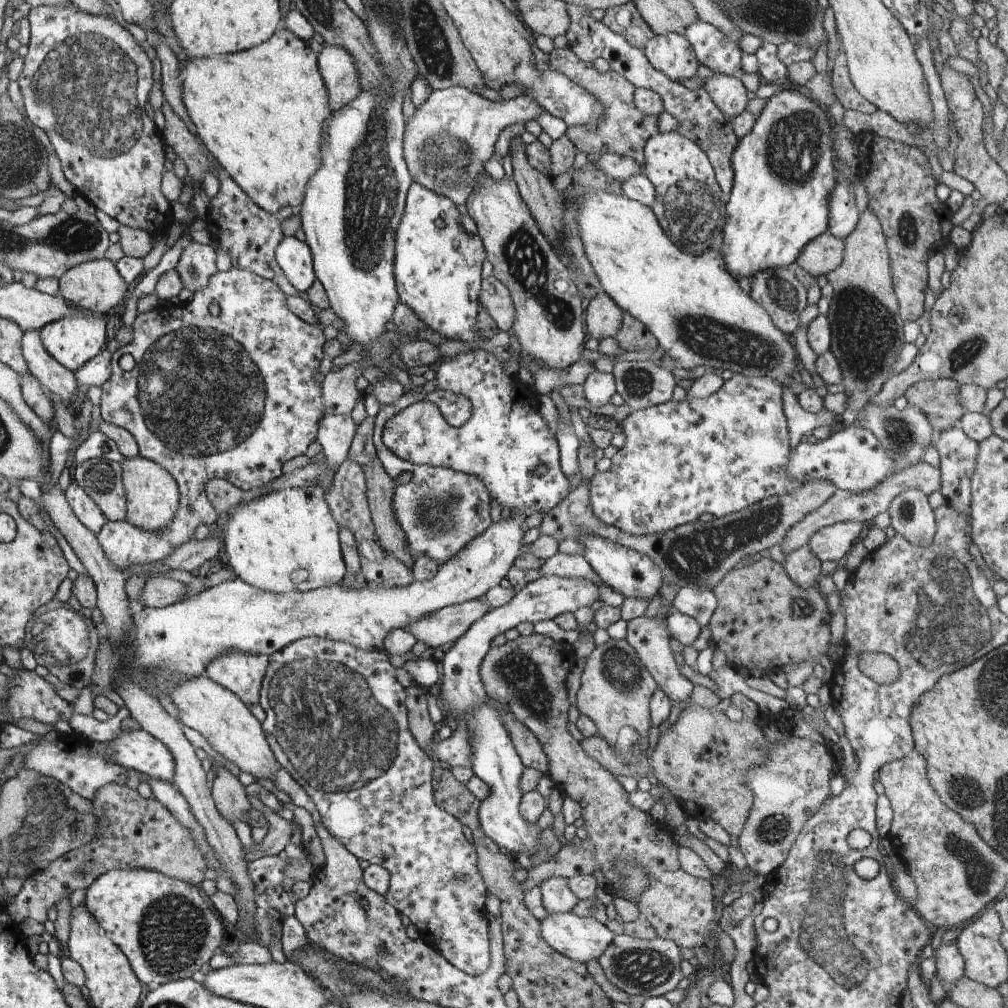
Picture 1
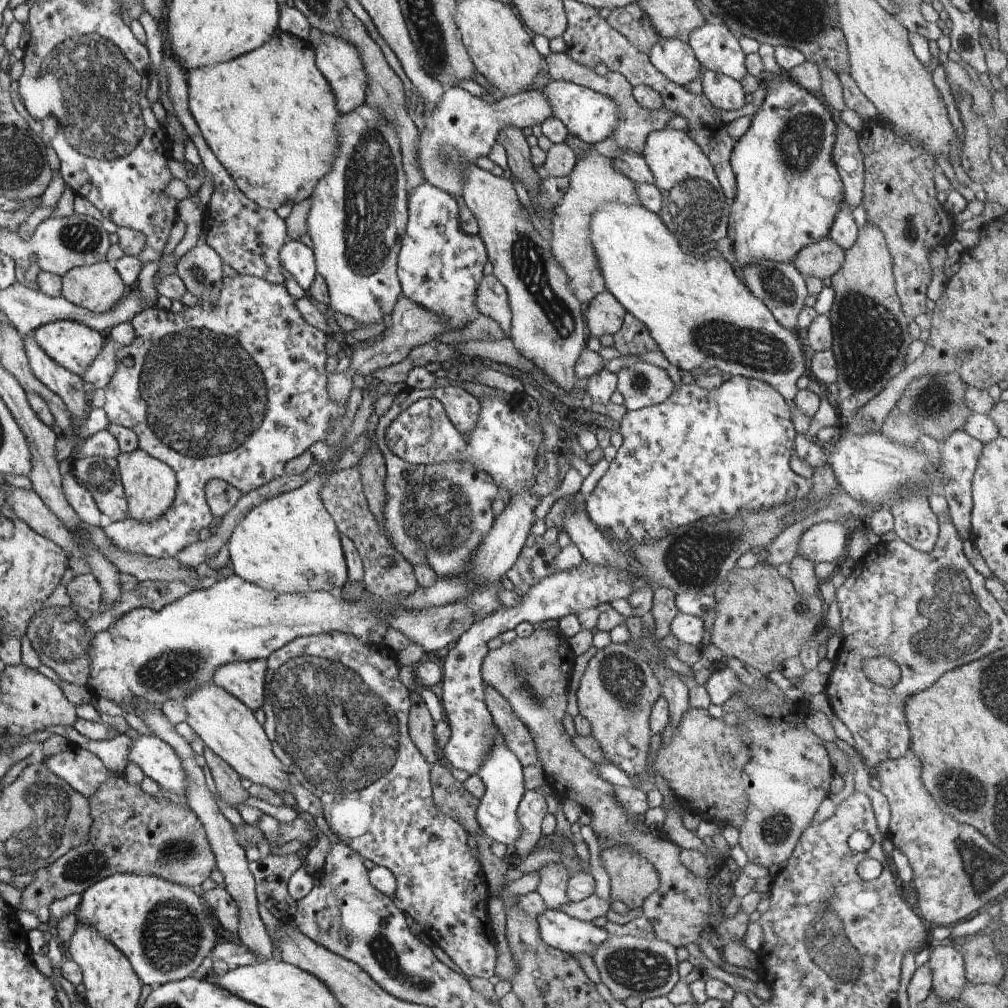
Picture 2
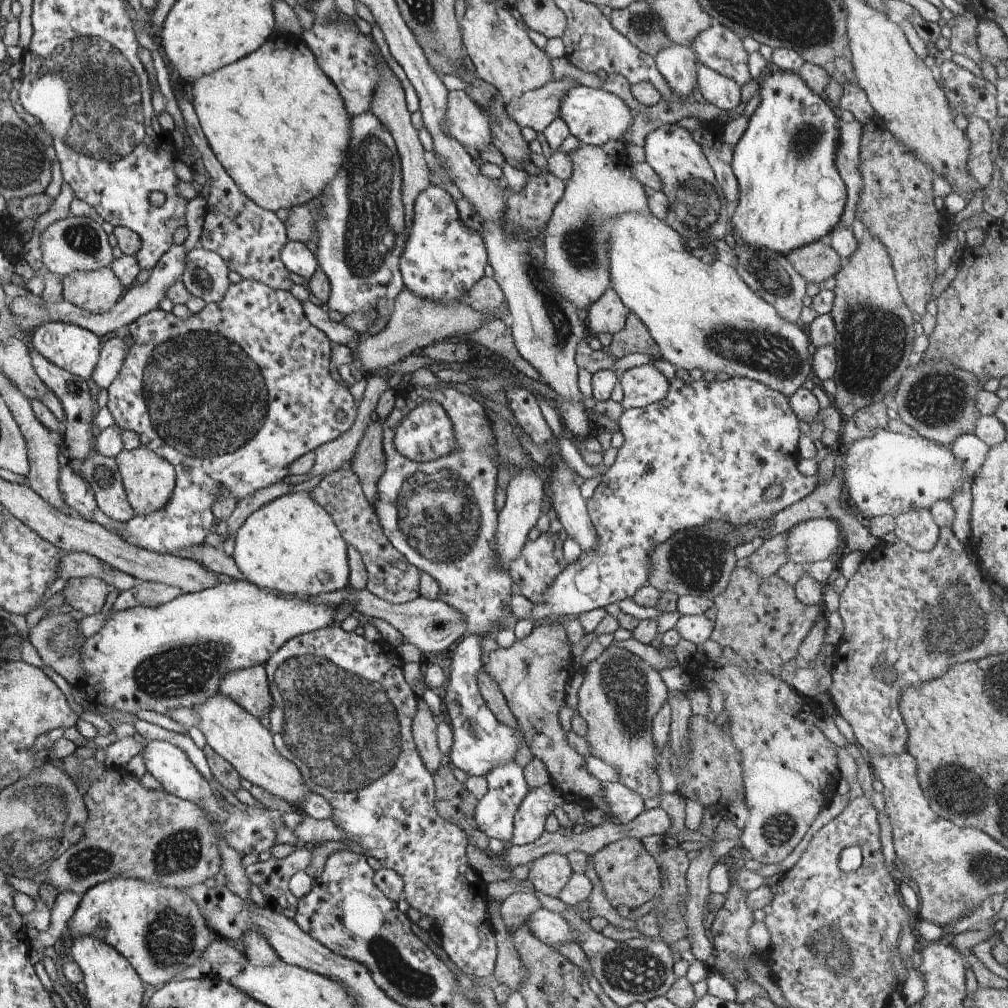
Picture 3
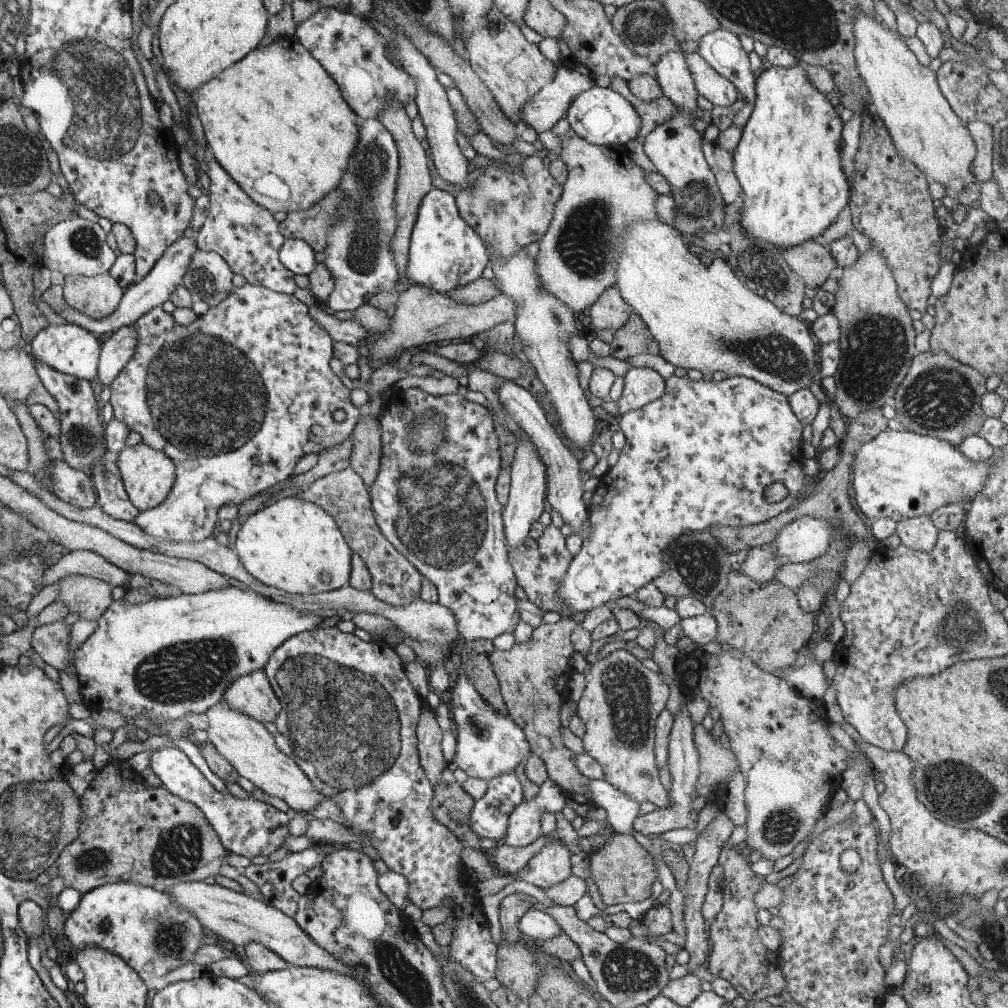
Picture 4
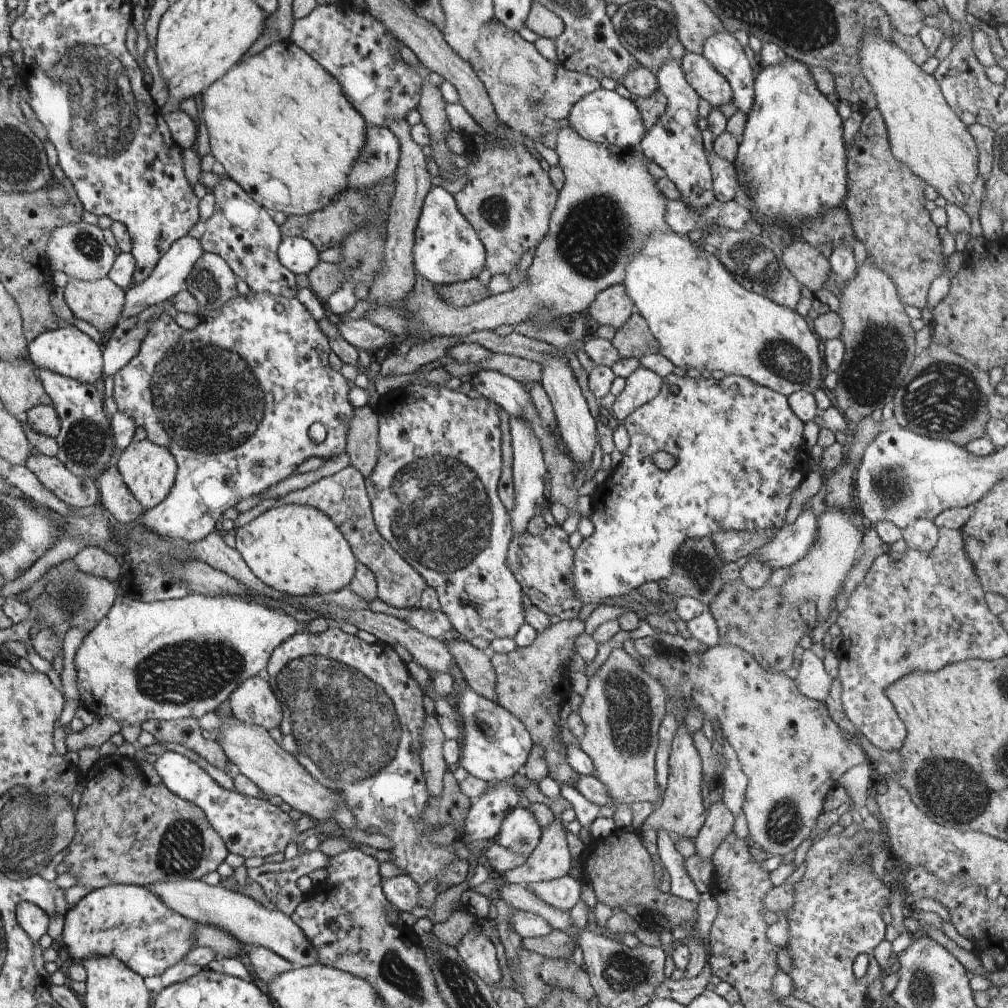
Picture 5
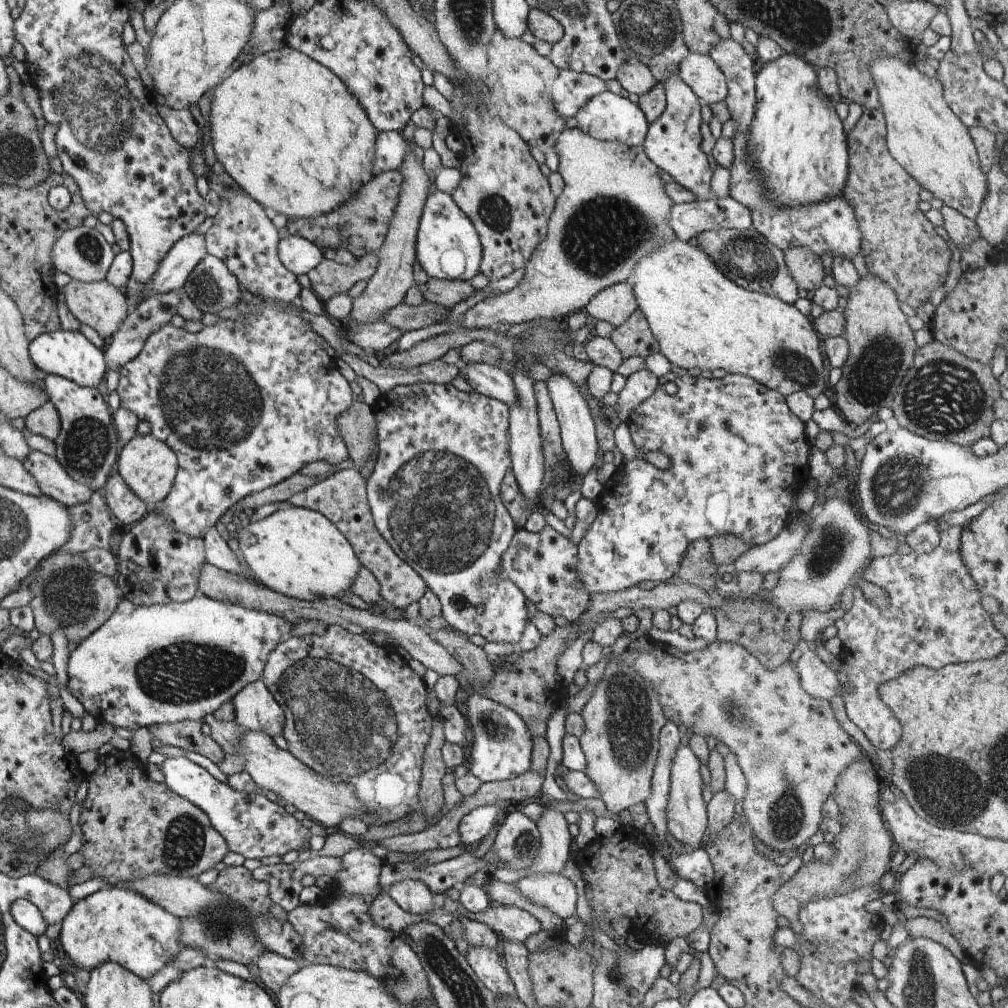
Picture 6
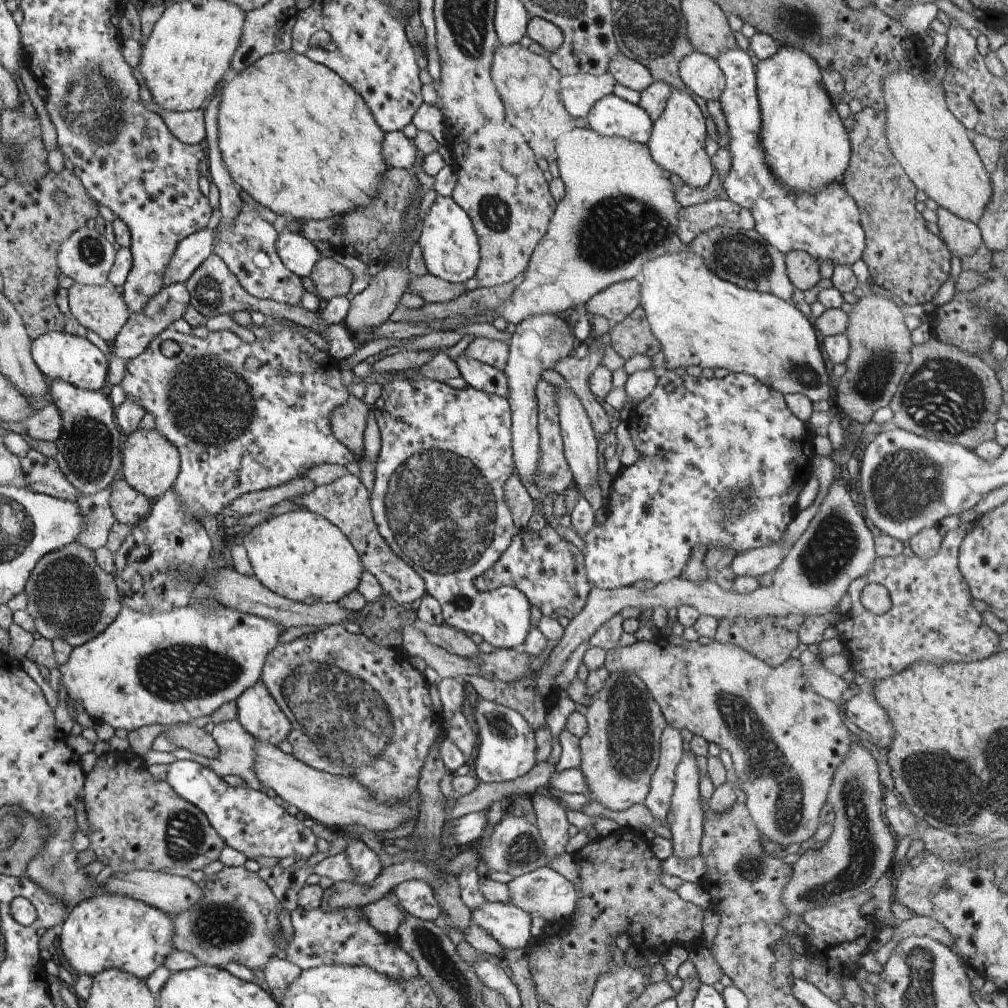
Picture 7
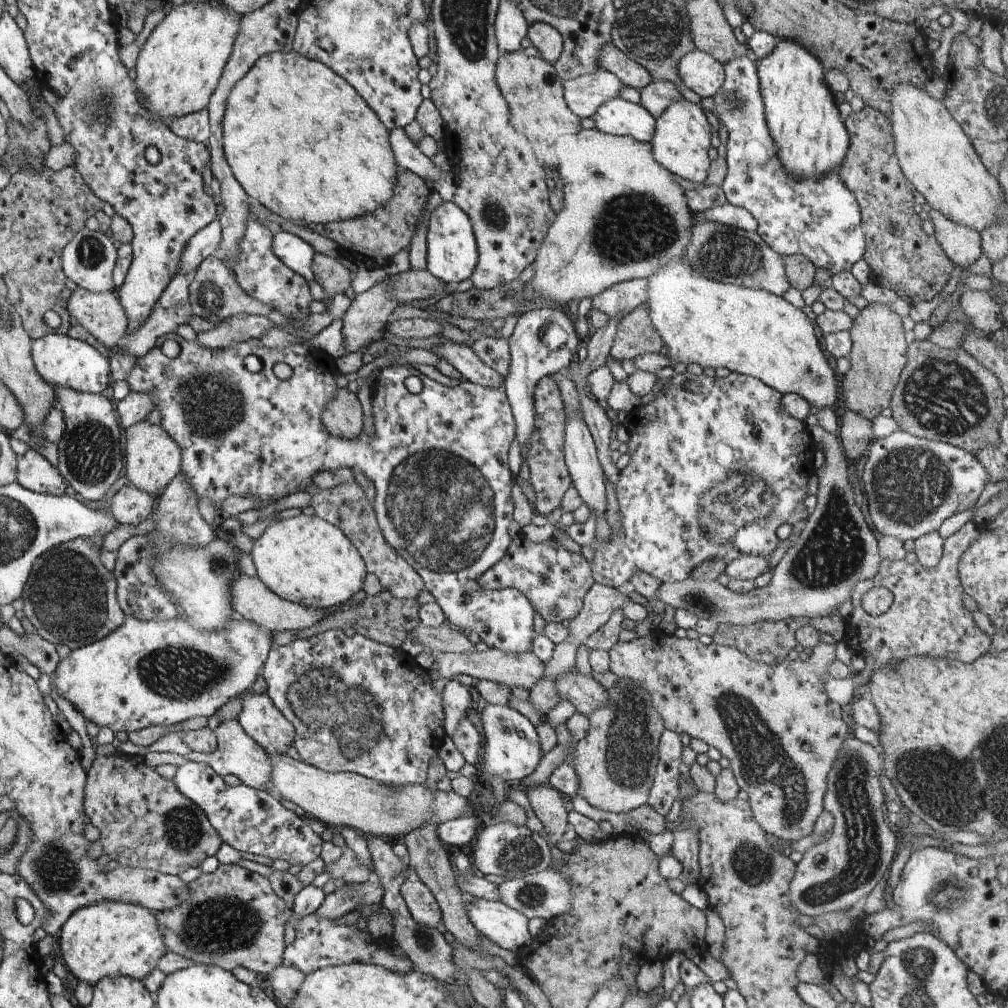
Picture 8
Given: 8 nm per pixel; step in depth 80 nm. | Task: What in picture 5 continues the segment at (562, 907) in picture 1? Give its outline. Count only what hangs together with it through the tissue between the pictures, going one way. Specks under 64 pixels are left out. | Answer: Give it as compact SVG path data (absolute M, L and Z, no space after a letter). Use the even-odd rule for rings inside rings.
M562 818L541 828L541 839L533 853L519 866L504 871L501 876L506 883L528 884L549 881L569 874L573 861Z

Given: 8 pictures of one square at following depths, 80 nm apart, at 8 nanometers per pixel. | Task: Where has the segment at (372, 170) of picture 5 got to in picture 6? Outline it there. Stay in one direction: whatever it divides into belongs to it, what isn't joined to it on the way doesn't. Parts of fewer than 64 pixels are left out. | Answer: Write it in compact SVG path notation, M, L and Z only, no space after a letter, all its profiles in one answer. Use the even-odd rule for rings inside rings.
M379 131L377 134L377 157L374 159L374 174L399 170L409 148L407 139L398 131Z

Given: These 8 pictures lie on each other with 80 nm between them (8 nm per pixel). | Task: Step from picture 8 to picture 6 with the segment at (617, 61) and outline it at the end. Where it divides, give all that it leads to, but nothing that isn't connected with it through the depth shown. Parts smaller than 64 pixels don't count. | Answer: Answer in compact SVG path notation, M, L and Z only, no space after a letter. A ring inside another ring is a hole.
M628 59L620 65L615 79L629 93L638 95L646 94L657 83L652 71L644 63Z

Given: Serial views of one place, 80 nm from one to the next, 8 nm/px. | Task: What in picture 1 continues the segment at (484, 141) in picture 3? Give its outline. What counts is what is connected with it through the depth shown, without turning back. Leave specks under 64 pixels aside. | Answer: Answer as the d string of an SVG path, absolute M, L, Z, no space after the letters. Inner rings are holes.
M448 87L447 89L433 89L429 98L421 108L416 108L414 118L408 119L403 139L403 157L405 158L409 173L414 181L423 184L426 188L449 198L454 204L465 204L467 196L478 185L478 178L486 173L484 162L492 158L494 144L497 137L506 126L515 122L526 124L537 119L546 112L530 95L524 93L510 99L492 101L482 95L468 90L466 87Z

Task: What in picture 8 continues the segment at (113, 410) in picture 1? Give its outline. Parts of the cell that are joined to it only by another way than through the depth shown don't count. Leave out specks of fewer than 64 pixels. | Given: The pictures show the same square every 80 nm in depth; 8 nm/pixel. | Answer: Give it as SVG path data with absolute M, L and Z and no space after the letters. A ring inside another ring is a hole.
M170 333L166 336L163 336L162 338L160 338L160 340L158 340L157 345L155 347L152 347L149 351L148 354L146 354L146 356L140 357L138 358L138 361L136 362L136 366L134 366L134 368L132 369L130 376L127 378L127 382L130 385L130 389L131 391L134 392L139 392L139 393L148 393L151 394L154 398L155 398L155 408L160 410L160 412L162 413L162 421L161 421L161 427L166 430L166 432L168 432L168 434L170 434L170 436L181 446L182 450L184 450L184 463L181 466L181 472L185 474L185 477L190 481L190 484L193 486L193 489L197 492L197 499L200 501L202 498L204 497L208 497L210 498L210 500L212 500L213 502L216 503L216 508L219 511L220 510L220 506L221 506L221 502L224 500L228 500L228 498L230 498L230 496L234 496L234 495L238 495L239 497L246 497L246 496L250 496L250 498L252 498L252 501L254 502L254 498L258 498L260 500L262 500L263 505L267 505L267 504L271 504L272 502L276 502L279 498L284 497L286 495L292 494L294 492L298 492L298 491L304 491L305 488L312 483L312 478L314 478L315 474L318 474L319 472L324 472L324 471L333 471L336 469L343 469L343 468L349 468L350 470L352 468L354 468L354 470L360 470L360 472L364 473L367 478L370 478L371 483L374 484L374 488L375 488L375 502L373 504L373 508L374 508L374 512L377 518L377 523L379 524L379 529L382 531L382 536L384 536L384 540L386 540L386 542L392 547L394 548L394 550L400 555L402 556L402 558L404 558L404 560L406 560L406 562L422 577L422 580L424 580L424 584L425 584L425 589L430 591L437 599L437 603L442 607L443 613L445 614L445 618L446 621L448 621L450 624L452 624L454 627L456 628L460 628L460 630L468 633L469 631L476 631L478 633L478 636L480 636L481 640L483 640L484 642L486 642L486 644L489 647L501 650L503 653L506 654L522 654L522 653L529 653L531 651L531 646L532 646L532 641L533 638L535 637L535 631L534 631L534 613L535 610L533 609L533 606L531 605L531 602L529 601L529 598L523 593L520 592L520 590L515 589L514 587L506 587L503 589L485 589L482 588L480 586L479 583L479 578L489 569L492 568L497 562L500 562L500 560L502 560L502 558L504 558L504 555L506 554L506 551L508 550L508 547L510 546L511 543L511 539L512 536L510 536L510 532L509 532L509 526L510 523L512 522L513 519L513 502L512 502L512 495L511 495L511 484L514 482L514 476L512 475L512 473L510 473L510 467L508 467L508 459L507 459L507 452L508 450L510 450L510 443L512 442L512 440L514 440L515 438L515 420L511 411L511 407L509 406L509 400L507 399L507 394L505 393L505 388L504 387L496 387L496 388L488 388L485 386L482 386L481 384L474 384L473 382L467 381L466 379L463 379L462 381L460 381L459 384L456 384L456 386L445 386L444 384L437 382L436 380L429 378L428 376L422 374L422 372L420 372L418 369L412 367L412 365L398 365L397 363L393 364L390 367L384 367L381 370L381 376L378 379L377 383L374 386L375 392L372 395L371 398L371 405L372 405L372 417L373 417L373 425L375 430L375 434L370 438L365 434L361 434L358 435L355 439L341 439L340 437L334 437L333 435L331 435L329 433L329 431L326 430L326 427L324 426L324 422L322 422L322 412L324 412L324 408L326 408L326 406L328 406L329 402L333 400L334 396L336 396L336 382L334 382L334 372L332 372L332 366L330 366L330 364L326 364L326 362L330 362L330 358L328 358L328 356L326 356L326 354L324 354L324 352L316 352L316 348L312 348L312 347L307 347L306 345L300 345L300 344L295 344L292 345L290 347L287 348L268 348L268 347L252 347L251 345L247 344L246 342L244 343L236 343L233 345L230 345L229 347L226 347L225 349L222 350L213 350L211 351L210 349L206 349L205 347L202 347L200 343L198 343L196 340L195 341L189 341L186 340L184 338L181 338L180 335L178 335L177 333ZM165 339L174 339L176 340L180 347L181 347L181 352L178 356L176 356L175 358L169 358L168 356L164 355L162 353L162 349L161 349L161 343L162 341L164 341ZM248 354L254 354L254 356L257 356L259 358L259 360L261 361L261 370L258 371L257 373L253 373L250 372L246 369L246 367L244 367L244 358L246 358L246 356L248 356ZM278 362L284 362L284 364L288 364L288 366L290 366L290 368L292 368L292 375L290 376L290 378L286 379L286 380L281 380L278 379L278 377L276 377L276 375L274 375L274 372L272 371L272 367L274 366L274 364L278 363ZM204 374L206 374L206 376L216 376L216 378L222 378L222 380L224 380L224 382L228 382L228 384L234 384L234 386L236 386L236 390L238 390L238 392L240 392L240 394L242 394L242 402L244 402L244 404L242 404L242 412L240 412L240 406L236 406L236 404L238 404L238 400L236 400L236 396L238 396L238 394L236 394L236 392L234 392L234 390L232 390L232 388L226 388L226 390L224 390L224 388L220 388L220 386L214 386L214 388L208 388L208 392L210 392L210 398L212 398L212 400L214 400L214 402L216 402L216 410L218 410L218 412L216 412L216 414L218 414L218 416L216 416L216 420L214 420L214 424L216 424L216 426L220 426L220 428L230 428L230 424L232 424L232 422L236 422L236 424L234 424L234 426L232 426L232 428L230 428L230 440L250 440L250 482L248 482L248 470L246 470L246 454L244 454L244 458L242 458L242 448L244 448L244 446L246 446L246 442L236 442L236 444L234 444L234 442L230 442L230 440L228 440L228 442L224 442L224 446L222 446L222 444L220 444L220 448L218 448L218 446L214 446L214 444L212 444L212 442L208 442L208 440L206 440L206 438L204 438L204 440L202 440L202 438L200 438L200 436L198 436L198 432L196 432L196 430L192 430L192 426L190 426L190 424L188 424L188 422L186 422L186 412L184 412L184 400L182 400L182 398L176 398L176 396L178 396L178 392L180 392L180 388L182 388L182 384L184 384L184 382L188 382L188 380L190 380L190 378L192 378L192 376L194 376L194 378L198 378L198 376L204 376ZM410 375L416 375L418 376L421 381L423 382L423 388L422 391L419 394L412 394L410 393L407 389L406 386L404 385L404 379L408 378L408 376ZM232 446L234 446L234 474L232 474L232 466L230 466L230 464L232 464L232 456L230 456L230 452L232 452Z

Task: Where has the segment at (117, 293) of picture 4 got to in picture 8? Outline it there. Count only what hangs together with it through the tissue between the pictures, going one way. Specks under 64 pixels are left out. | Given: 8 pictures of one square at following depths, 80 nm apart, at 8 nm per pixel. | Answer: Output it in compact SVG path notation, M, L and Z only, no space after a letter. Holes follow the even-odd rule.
M78 287L66 302L67 311L110 350L127 334L126 310L110 291L95 293Z

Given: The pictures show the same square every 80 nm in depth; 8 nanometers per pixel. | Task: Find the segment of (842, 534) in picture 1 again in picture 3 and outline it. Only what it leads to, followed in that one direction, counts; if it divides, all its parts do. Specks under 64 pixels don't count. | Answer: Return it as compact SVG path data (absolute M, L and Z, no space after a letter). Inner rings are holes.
M810 519L795 524L785 533L787 560L796 564L812 564L832 559L837 561L836 548L840 544L838 522L828 519Z

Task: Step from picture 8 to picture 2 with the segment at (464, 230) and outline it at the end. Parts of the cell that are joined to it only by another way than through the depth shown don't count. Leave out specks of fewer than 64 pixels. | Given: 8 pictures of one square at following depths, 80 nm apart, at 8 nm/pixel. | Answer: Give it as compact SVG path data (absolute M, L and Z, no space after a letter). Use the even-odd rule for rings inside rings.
M430 183L412 189L407 201L407 227L401 241L397 275L401 292L443 318L448 330L462 328L477 314L475 296L483 279L487 250L479 234L464 232L455 198Z

